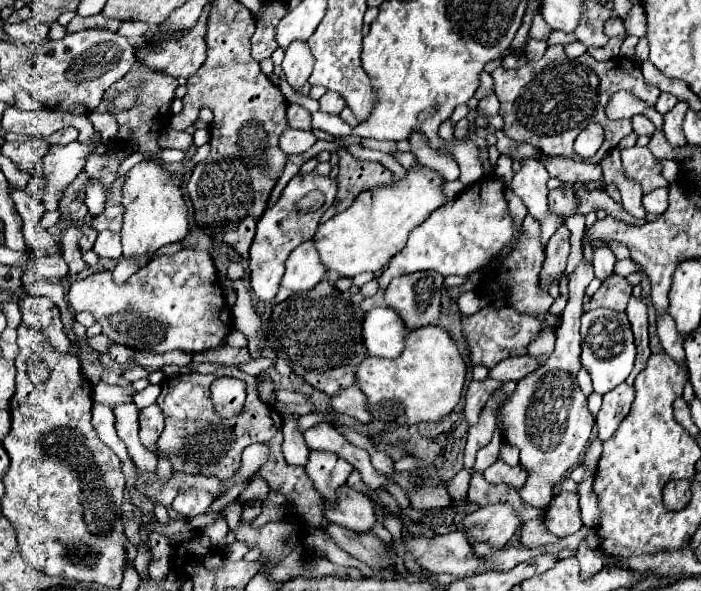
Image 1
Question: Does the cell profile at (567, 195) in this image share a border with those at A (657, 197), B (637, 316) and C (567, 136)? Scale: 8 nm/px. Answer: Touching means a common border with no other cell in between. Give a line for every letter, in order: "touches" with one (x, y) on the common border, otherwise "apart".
A: apart
B: apart
C: apart

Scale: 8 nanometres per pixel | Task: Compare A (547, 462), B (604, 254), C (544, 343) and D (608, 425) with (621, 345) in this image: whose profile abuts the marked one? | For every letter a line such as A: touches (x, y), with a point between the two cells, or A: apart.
A: touches (581, 337)
B: apart
C: apart
D: touches (613, 388)

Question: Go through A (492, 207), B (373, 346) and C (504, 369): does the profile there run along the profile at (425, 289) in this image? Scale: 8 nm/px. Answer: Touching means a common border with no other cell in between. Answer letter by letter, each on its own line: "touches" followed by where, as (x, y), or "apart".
A: touches (415, 272)
B: touches (398, 316)
C: apart

